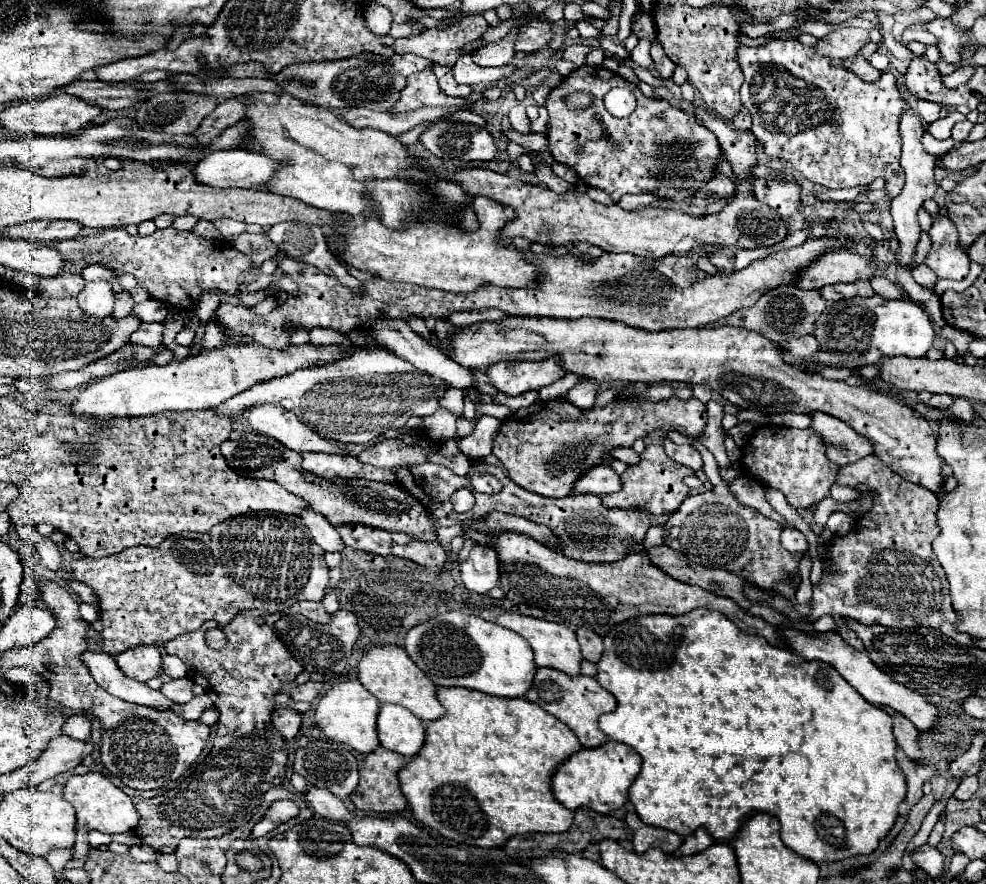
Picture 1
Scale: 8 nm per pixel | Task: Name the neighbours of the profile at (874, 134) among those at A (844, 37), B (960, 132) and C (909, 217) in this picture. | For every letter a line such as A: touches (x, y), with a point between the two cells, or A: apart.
A: touches (826, 55)
B: apart
C: touches (900, 151)

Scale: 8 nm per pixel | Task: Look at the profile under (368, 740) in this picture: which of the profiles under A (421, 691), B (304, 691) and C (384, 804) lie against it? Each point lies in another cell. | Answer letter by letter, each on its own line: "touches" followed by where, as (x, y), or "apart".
A: touches (367, 689)
B: touches (319, 697)
C: touches (374, 749)

